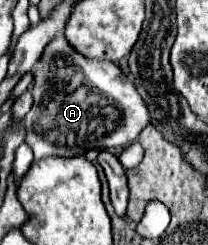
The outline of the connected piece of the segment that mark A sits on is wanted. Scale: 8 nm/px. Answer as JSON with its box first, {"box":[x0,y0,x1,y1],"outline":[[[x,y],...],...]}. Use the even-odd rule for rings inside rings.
{"box":[24,35,150,159],"outline":[[[64,35],[54,37],[38,63],[32,69],[34,73],[34,105],[30,113],[24,117],[24,125],[28,129],[26,143],[34,151],[34,159],[42,159],[48,155],[60,155],[60,157],[72,157],[72,155],[84,155],[90,149],[96,147],[126,147],[134,143],[140,135],[140,131],[150,123],[150,111],[146,109],[146,103],[142,101],[142,95],[134,89],[134,83],[128,79],[128,75],[122,75],[122,69],[112,61],[102,59],[86,59],[84,55],[70,49],[68,41],[64,41]]]}

